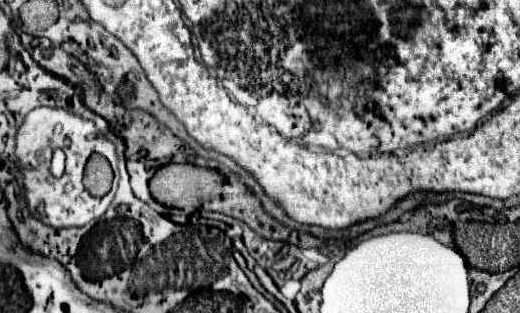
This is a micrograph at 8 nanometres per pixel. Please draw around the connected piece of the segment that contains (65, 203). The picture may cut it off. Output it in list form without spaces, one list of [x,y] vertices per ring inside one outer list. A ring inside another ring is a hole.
[[[38,107],[28,113],[26,121],[22,123],[16,139],[16,155],[24,173],[24,187],[26,187],[26,201],[30,203],[30,213],[52,227],[82,227],[92,219],[98,219],[106,213],[110,201],[114,199],[116,189],[112,189],[104,197],[92,197],[92,193],[84,187],[84,165],[92,153],[104,155],[114,169],[118,163],[116,145],[104,139],[96,125],[90,119],[82,119],[66,109],[58,107]],[[52,141],[52,147],[50,147]],[[60,147],[66,153],[66,173],[56,179],[50,175],[50,159],[52,151]]]

